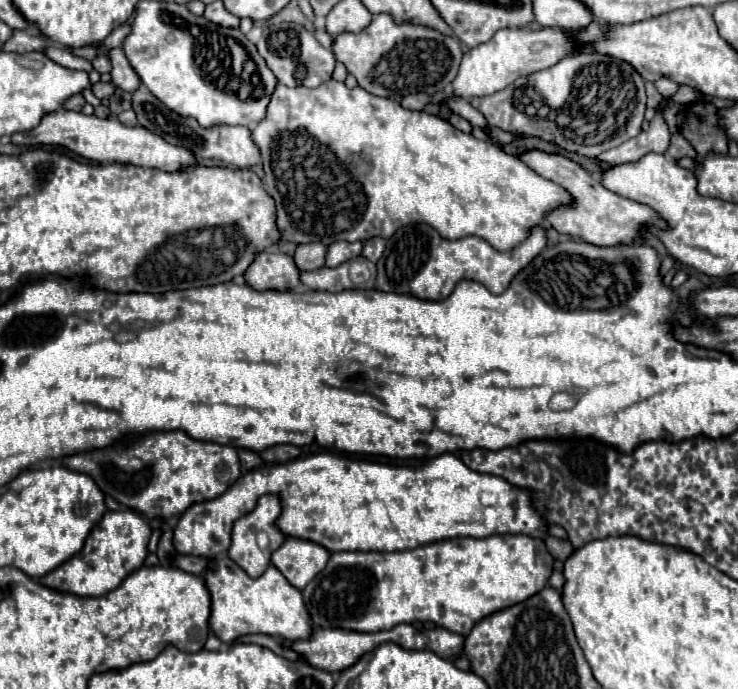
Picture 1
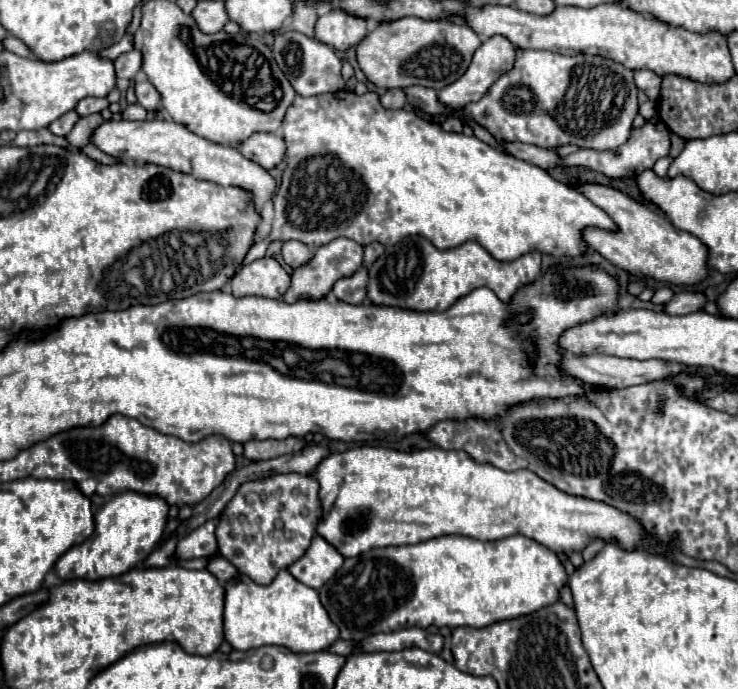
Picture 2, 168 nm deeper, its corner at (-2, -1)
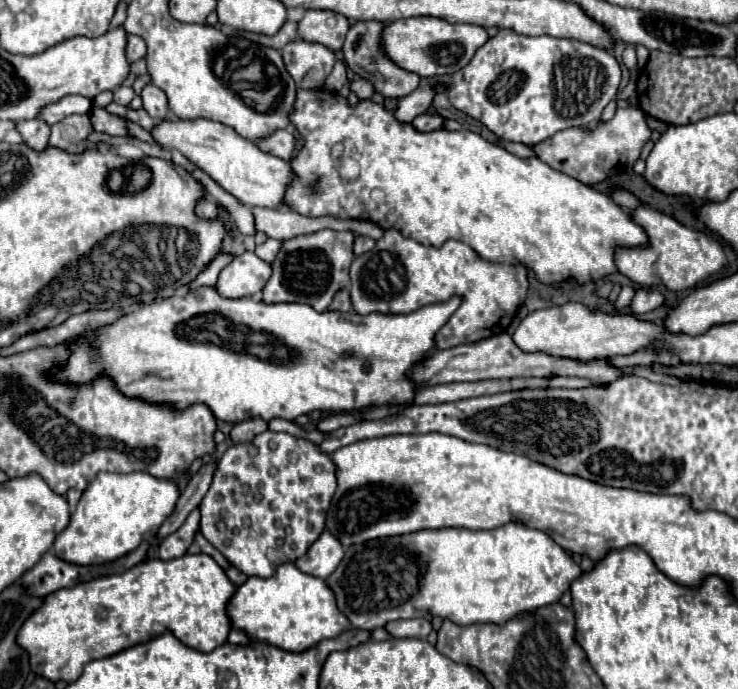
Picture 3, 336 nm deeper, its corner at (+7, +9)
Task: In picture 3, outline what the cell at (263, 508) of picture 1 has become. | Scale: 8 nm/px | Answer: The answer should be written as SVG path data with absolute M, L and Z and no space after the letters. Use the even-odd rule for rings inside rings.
M265 431L253 441L233 445L225 451L213 475L213 483L199 505L201 533L217 551L225 555L231 565L235 565L245 575L271 577L277 565L303 557L309 545L325 529L325 515L335 487L335 465L329 455L319 451L317 445L295 439L289 433Z

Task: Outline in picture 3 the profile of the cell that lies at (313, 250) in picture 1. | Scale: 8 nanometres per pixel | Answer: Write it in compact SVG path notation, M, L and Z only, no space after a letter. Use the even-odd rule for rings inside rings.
M267 239L263 245L259 245L259 247L255 249L255 253L257 253L263 261L273 263L275 257L277 257L277 253L279 253L279 249L281 249L281 241L279 241L279 239Z

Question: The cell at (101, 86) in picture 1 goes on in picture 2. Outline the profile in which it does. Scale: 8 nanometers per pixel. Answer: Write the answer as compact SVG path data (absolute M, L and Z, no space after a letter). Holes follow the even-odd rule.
M86 97L76 105L76 113L80 117L92 115L92 113L102 113L104 109L108 109L108 99L100 99L100 97Z

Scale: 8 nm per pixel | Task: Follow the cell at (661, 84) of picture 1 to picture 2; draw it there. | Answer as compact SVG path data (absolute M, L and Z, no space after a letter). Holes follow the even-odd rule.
M638 69L634 73L634 83L638 89L642 89L648 99L656 101L658 95L660 95L660 83L662 83L662 77L656 75L654 71L648 71L648 69Z

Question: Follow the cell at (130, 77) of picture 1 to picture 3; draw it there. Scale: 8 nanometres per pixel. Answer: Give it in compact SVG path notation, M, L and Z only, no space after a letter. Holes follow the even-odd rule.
M153 83L145 85L141 91L143 99L143 109L153 117L153 119L169 119L169 107L167 107L167 97L165 93L155 87Z

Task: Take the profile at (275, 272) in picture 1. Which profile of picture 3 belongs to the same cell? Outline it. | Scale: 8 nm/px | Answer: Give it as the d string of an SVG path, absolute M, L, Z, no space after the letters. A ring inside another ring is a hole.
M245 251L237 255L221 273L215 289L229 299L257 295L269 281L273 269L269 263L259 259L255 253Z

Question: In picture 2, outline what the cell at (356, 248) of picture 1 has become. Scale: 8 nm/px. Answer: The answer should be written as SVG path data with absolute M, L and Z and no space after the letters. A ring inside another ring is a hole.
M334 239L322 247L314 247L314 257L306 265L294 269L292 285L284 293L284 301L294 303L298 299L322 299L332 291L338 279L352 277L360 267L362 267L362 245L350 239Z

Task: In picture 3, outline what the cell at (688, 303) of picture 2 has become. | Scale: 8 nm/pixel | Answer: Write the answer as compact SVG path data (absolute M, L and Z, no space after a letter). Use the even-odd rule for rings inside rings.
M639 287L633 301L631 301L631 311L633 313L649 313L653 309L657 309L659 305L663 305L665 297L659 289L651 289L651 287Z

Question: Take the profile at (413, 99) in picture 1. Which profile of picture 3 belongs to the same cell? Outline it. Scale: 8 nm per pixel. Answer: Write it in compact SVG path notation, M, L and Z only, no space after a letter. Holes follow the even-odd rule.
M357 79L351 83L351 91L357 93L359 99L371 99L375 95L375 87L367 79Z

